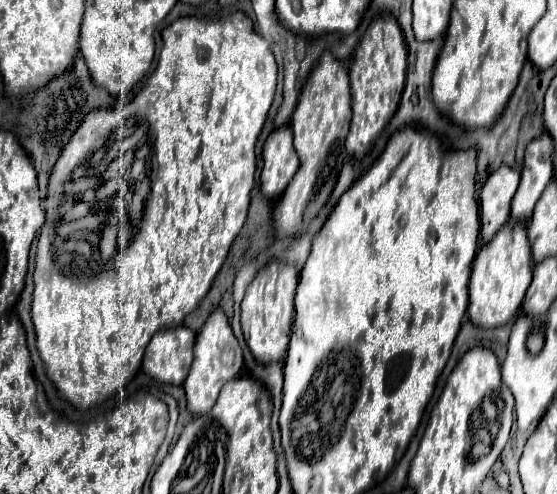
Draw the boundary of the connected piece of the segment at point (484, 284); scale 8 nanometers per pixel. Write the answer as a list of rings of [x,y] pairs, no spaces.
[[[508,221],[490,243],[486,243],[474,257],[472,277],[468,283],[470,305],[468,317],[474,325],[480,327],[502,327],[516,317],[524,295],[530,287],[534,259],[530,255],[530,245],[526,237],[526,223]]]

